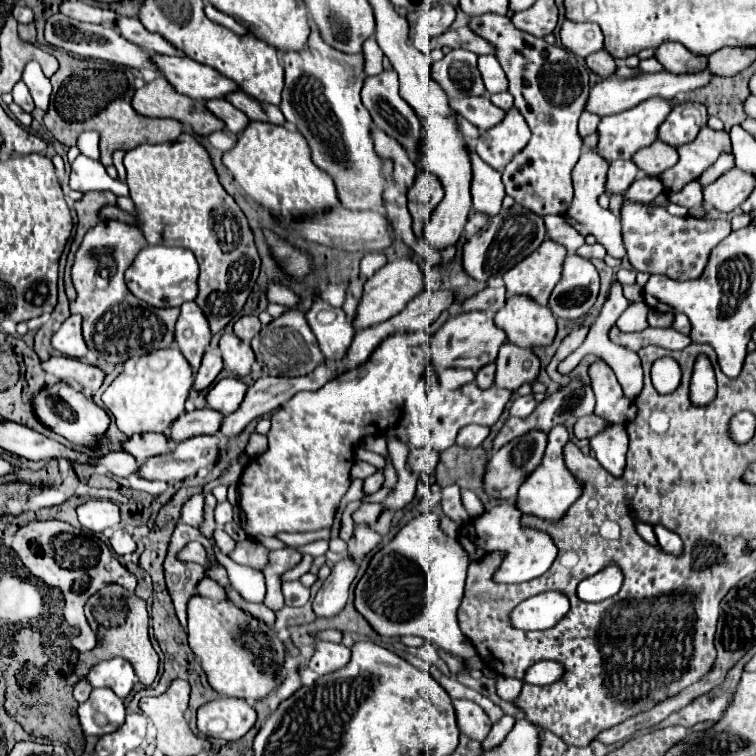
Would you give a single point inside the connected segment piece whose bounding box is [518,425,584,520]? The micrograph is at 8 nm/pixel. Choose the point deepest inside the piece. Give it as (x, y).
(551, 490)

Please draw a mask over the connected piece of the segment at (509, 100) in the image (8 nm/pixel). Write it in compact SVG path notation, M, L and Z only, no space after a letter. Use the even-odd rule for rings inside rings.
M500 92L500 94L492 94L492 96L490 96L490 102L508 112L508 110L512 108L512 104L514 104L514 98L508 96L508 92Z

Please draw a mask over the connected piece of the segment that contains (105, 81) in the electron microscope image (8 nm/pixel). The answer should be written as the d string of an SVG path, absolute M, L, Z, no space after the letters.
M50 50L58 62L58 72L50 78L54 92L50 108L44 116L44 126L62 144L76 144L76 136L84 130L100 132L100 162L112 164L114 150L132 150L140 144L172 142L182 134L182 124L170 118L140 116L130 100L134 96L134 74L126 66L110 64L104 60L80 60L64 50Z

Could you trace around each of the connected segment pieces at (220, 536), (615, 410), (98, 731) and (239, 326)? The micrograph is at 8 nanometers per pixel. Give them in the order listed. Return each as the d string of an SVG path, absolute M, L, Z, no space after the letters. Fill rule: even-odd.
M222 528L214 530L214 540L216 540L216 546L220 548L220 552L230 552L234 548L234 540Z
M594 362L590 366L592 390L596 394L596 414L612 424L626 424L636 416L636 406L626 400L622 388L606 362Z
M96 688L96 690L92 690L90 698L84 704L80 704L78 716L80 716L80 724L82 724L82 730L86 736L104 736L124 724L126 712L124 712L122 700L112 690ZM96 714L106 716L104 726L96 724L96 720L94 720Z
M242 316L234 324L234 334L240 340L244 340L244 342L250 342L258 332L260 332L260 320L258 320L258 316Z

